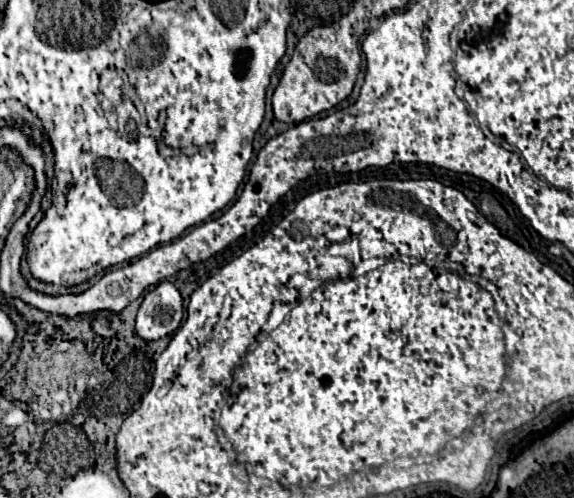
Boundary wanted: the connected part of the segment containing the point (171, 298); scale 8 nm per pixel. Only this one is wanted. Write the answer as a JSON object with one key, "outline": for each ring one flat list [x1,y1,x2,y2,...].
{"outline":[[172,282,156,284,142,300,136,316,136,334,142,340,160,340,178,330,184,316,182,296]]}

